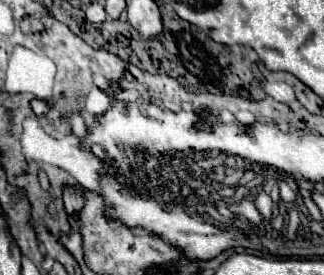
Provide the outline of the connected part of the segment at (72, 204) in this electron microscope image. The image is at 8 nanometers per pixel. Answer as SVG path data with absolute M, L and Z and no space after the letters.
M65 187L65 191L63 191L63 201L65 201L67 213L73 213L73 211L81 209L81 205L83 205L83 199L79 197L79 191L75 191L75 189L71 189L71 187Z

